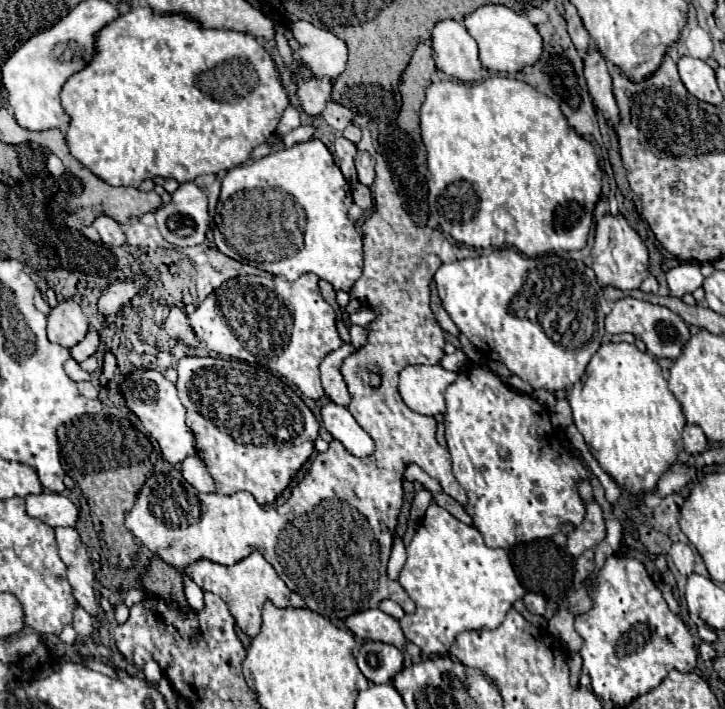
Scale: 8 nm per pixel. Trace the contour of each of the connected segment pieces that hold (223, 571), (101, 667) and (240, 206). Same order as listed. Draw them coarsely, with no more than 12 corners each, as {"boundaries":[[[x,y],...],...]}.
{"boundaries":[[[260,552],[234,566],[192,564],[236,626],[258,636],[266,600],[290,606],[290,588]],[[94,659],[83,660],[82,664],[112,678],[118,678],[113,667]],[[318,138],[228,170],[222,254],[348,292],[350,184]]]}

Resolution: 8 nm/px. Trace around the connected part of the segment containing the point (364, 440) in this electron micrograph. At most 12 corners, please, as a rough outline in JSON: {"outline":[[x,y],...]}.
{"outline":[[324,404],[322,424],[352,456],[374,452],[374,440],[346,408]]}

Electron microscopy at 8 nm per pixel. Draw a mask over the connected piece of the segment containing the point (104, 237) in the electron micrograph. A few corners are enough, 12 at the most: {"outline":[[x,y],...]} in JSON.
{"outline":[[98,216],[94,228],[106,246],[122,246],[126,234],[108,216]]}

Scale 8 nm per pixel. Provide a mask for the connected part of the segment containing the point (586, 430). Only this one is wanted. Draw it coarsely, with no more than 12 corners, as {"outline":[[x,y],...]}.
{"outline":[[634,344],[568,394],[600,468],[638,508],[678,460],[680,402]]}

